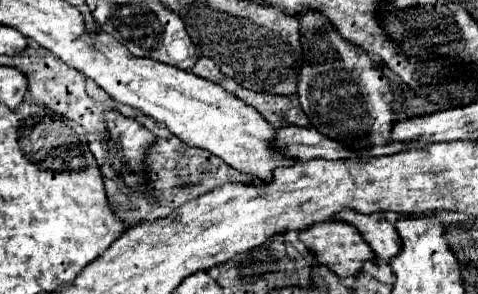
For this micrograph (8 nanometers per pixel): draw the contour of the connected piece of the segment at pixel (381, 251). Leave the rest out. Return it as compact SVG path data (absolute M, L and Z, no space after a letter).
M338 212L334 220L342 220L356 226L364 240L370 244L370 248L374 250L378 262L390 262L402 250L400 236L384 214L364 216L360 212Z

